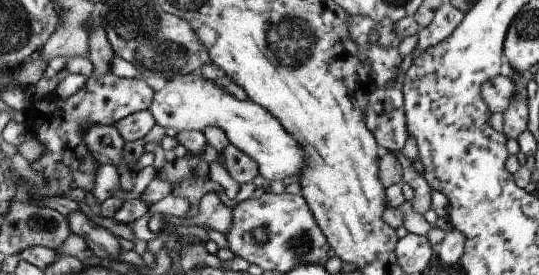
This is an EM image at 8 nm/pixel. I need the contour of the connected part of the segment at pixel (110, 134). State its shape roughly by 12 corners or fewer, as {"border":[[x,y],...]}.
{"border":[[89,124],[86,146],[119,166],[126,141],[115,124]]}

